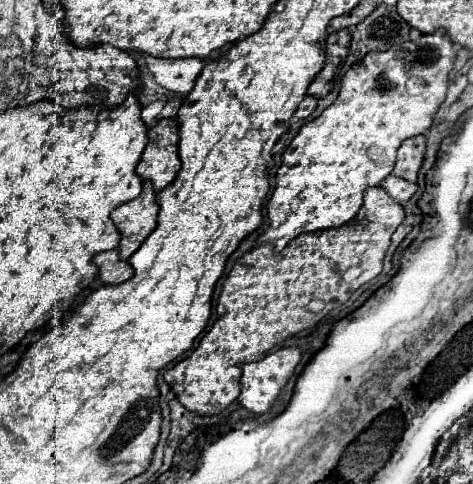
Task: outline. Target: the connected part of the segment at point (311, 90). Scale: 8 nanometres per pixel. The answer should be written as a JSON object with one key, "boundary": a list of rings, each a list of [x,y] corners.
{"boundary":[[[316,77],[308,87],[308,95],[320,99],[320,97],[326,97],[330,93],[330,89],[332,89],[332,81],[324,81],[322,77]]]}

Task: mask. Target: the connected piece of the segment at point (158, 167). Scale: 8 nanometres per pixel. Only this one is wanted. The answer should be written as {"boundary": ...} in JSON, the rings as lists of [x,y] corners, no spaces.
{"boundary":[[[158,119],[148,131],[148,145],[136,173],[142,179],[152,181],[156,191],[162,191],[174,181],[178,171],[178,123],[176,119]]]}

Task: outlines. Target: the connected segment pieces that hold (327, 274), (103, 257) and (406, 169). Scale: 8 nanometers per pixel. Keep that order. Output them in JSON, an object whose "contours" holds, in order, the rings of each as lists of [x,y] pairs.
{"contours":[[[[368,187],[366,193],[364,193],[362,211],[350,221],[350,225],[342,225],[342,227],[338,227],[338,229],[324,229],[324,231],[314,231],[314,233],[302,233],[302,235],[298,235],[296,239],[292,239],[290,245],[286,245],[284,251],[280,251],[280,253],[274,253],[268,245],[266,245],[266,247],[260,245],[260,247],[248,251],[246,255],[242,255],[242,257],[238,259],[238,263],[232,267],[232,271],[228,273],[228,277],[224,279],[224,283],[222,283],[222,291],[220,291],[218,305],[216,305],[216,321],[214,321],[214,325],[212,325],[210,331],[200,339],[198,347],[192,351],[190,357],[178,361],[174,367],[170,367],[170,369],[164,373],[164,381],[172,387],[172,391],[174,391],[176,397],[178,397],[178,401],[180,401],[188,411],[192,411],[192,413],[196,413],[196,415],[218,415],[218,413],[222,413],[222,411],[224,411],[230,403],[234,403],[234,401],[238,399],[238,395],[240,395],[240,381],[238,381],[238,379],[240,379],[240,363],[258,361],[258,359],[262,359],[272,347],[280,345],[286,337],[290,337],[290,335],[294,335],[294,333],[298,333],[298,331],[304,331],[304,329],[308,329],[308,327],[314,327],[314,325],[316,325],[322,317],[326,317],[332,309],[344,305],[344,303],[350,299],[350,295],[352,295],[358,287],[362,287],[364,283],[372,281],[372,279],[382,271],[382,259],[384,259],[386,249],[388,249],[388,245],[390,245],[390,237],[392,237],[394,229],[402,223],[402,219],[404,219],[404,209],[402,209],[400,203],[396,203],[394,199],[390,199],[384,189],[380,189],[380,187]]],[[[116,249],[106,251],[106,253],[98,253],[94,257],[94,263],[96,263],[98,271],[100,271],[98,277],[104,283],[124,283],[124,281],[128,281],[134,275],[130,263],[128,261],[122,261],[118,257],[118,251]]],[[[416,135],[406,139],[400,149],[398,149],[398,159],[394,165],[394,175],[414,183],[424,159],[424,147],[426,147],[426,137],[424,135]]]]}

